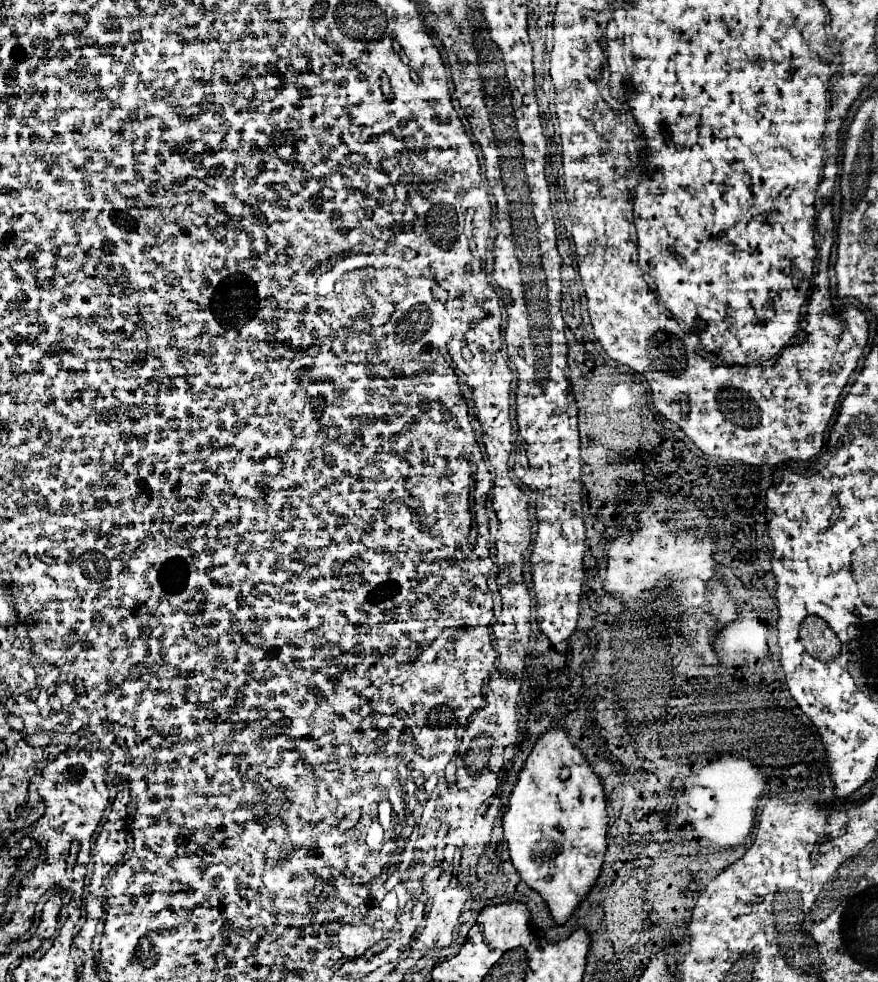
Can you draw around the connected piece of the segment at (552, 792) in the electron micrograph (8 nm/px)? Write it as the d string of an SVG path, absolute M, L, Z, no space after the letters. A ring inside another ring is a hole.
M554 723L544 731L524 761L518 781L512 787L510 803L504 811L504 837L510 859L528 887L536 889L550 907L556 923L566 923L574 907L594 885L606 851L606 799L602 779L592 771L586 755L570 741L568 731Z

